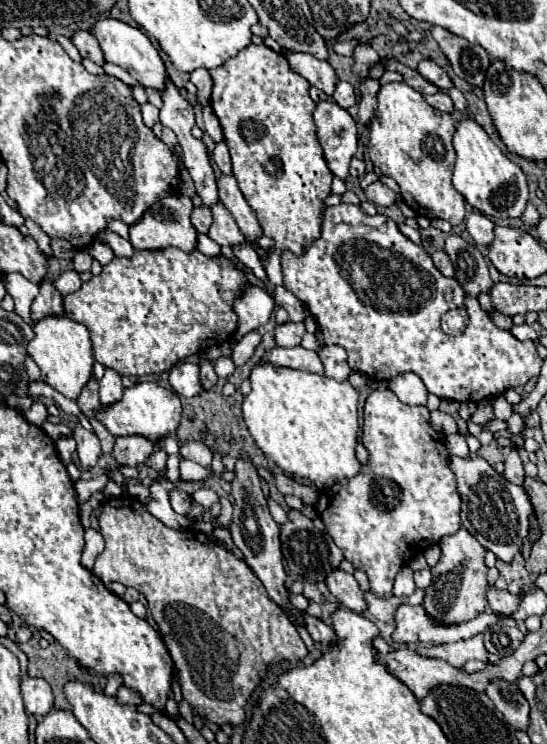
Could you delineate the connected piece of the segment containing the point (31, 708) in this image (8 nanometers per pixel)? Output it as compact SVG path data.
M23 678L21 692L23 692L23 704L25 704L27 714L45 716L53 708L53 692L49 684L45 684L45 680Z

